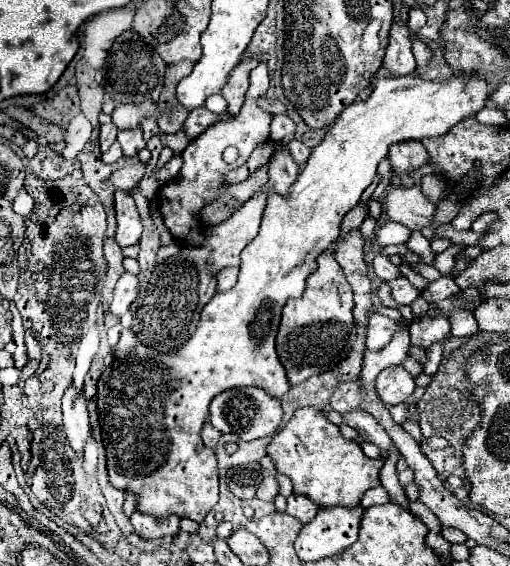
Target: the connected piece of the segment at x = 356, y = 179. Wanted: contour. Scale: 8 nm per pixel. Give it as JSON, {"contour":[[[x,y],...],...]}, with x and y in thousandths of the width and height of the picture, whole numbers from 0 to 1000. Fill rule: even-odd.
{"contour":[[[800,131],[800,134],[784,134],[784,138],[749,138],[737,145],[725,173],[718,180],[698,180],[698,184],[686,184],[667,205],[663,212],[655,216],[651,230],[635,240],[635,247],[612,265],[604,286],[600,286],[600,297],[588,304],[584,318],[576,322],[576,329],[569,332],[569,346],[553,350],[545,346],[537,336],[525,336],[525,364],[518,371],[518,385],[514,385],[514,396],[510,396],[510,410],[506,417],[475,442],[475,470],[471,470],[471,488],[467,488],[467,498],[459,509],[443,512],[443,516],[424,516],[420,527],[400,541],[400,548],[392,551],[392,569],[384,576],[384,587],[373,594],[373,601],[365,608],[357,608],[345,622],[310,622],[286,608],[278,608],[271,601],[271,594],[259,587],[259,580],[247,580],[239,583],[235,590],[235,601],[224,615],[224,636],[220,643],[200,657],[196,671],[192,671],[192,693],[188,693],[188,717],[192,717],[192,746],[196,746],[196,760],[200,760],[200,784],[208,792],[208,827],[212,827],[212,845],[216,845],[216,855],[231,866],[243,866],[243,869],[259,869],[263,880],[267,880],[267,901],[286,908],[286,912],[298,912],[298,915],[329,915],[329,912],[349,912],[349,915],[373,915],[380,922],[396,922],[400,912],[424,894],[427,887],[427,830],[424,830],[424,802],[420,795],[404,792],[396,774],[392,774],[392,760],[396,760],[396,749],[404,746],[408,731],[412,731],[412,707],[420,700],[427,700],[431,693],[443,693],[451,686],[486,686],[486,682],[502,682],[502,686],[514,686],[522,696],[537,700],[537,703],[553,703],[565,689],[569,689],[569,675],[561,671],[561,657],[557,657],[557,647],[549,643],[545,636],[545,625],[541,625],[541,587],[545,587],[545,572],[549,572],[549,551],[553,551],[553,541],[561,537],[565,527],[588,527],[592,516],[596,516],[596,505],[600,505],[600,491],[604,484],[620,473],[620,452],[627,445],[635,445],[659,420],[663,420],[663,406],[667,406],[667,392],[675,385],[675,378],[682,371],[690,371],[702,357],[706,357],[706,346],[710,339],[729,325],[733,311],[737,311],[737,297],[741,290],[761,276],[761,261],[769,254],[780,254],[780,251],[796,251],[796,247],[827,247],[827,244],[839,244],[847,237],[875,237],[890,219],[898,219],[906,208],[914,205],[925,205],[933,198],[941,198],[949,187],[953,187],[953,177],[957,177],[957,152],[945,138],[937,134],[925,134],[925,131],[902,131],[886,141],[875,141],[875,145],[847,145],[847,141],[831,141],[816,131]],[[267,664],[267,675],[271,682],[235,682],[243,678],[243,668],[251,675],[251,668]]]}

